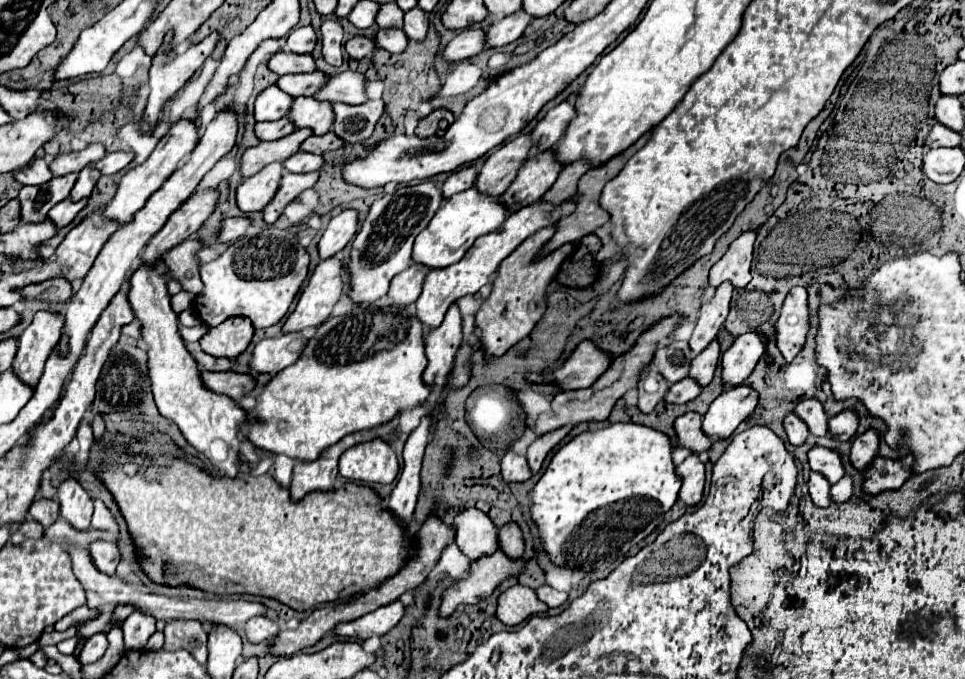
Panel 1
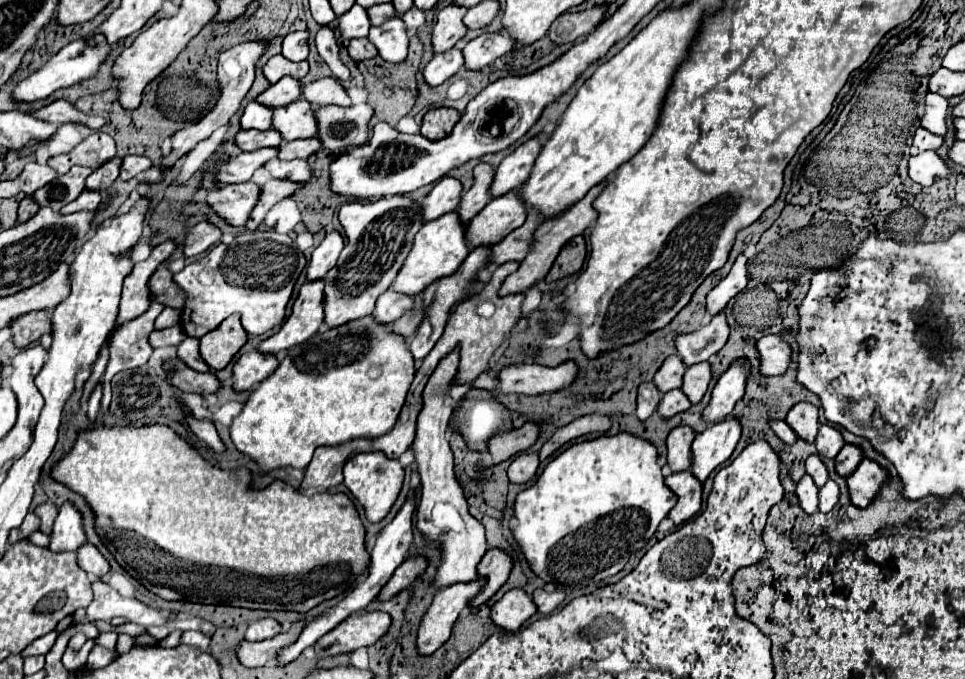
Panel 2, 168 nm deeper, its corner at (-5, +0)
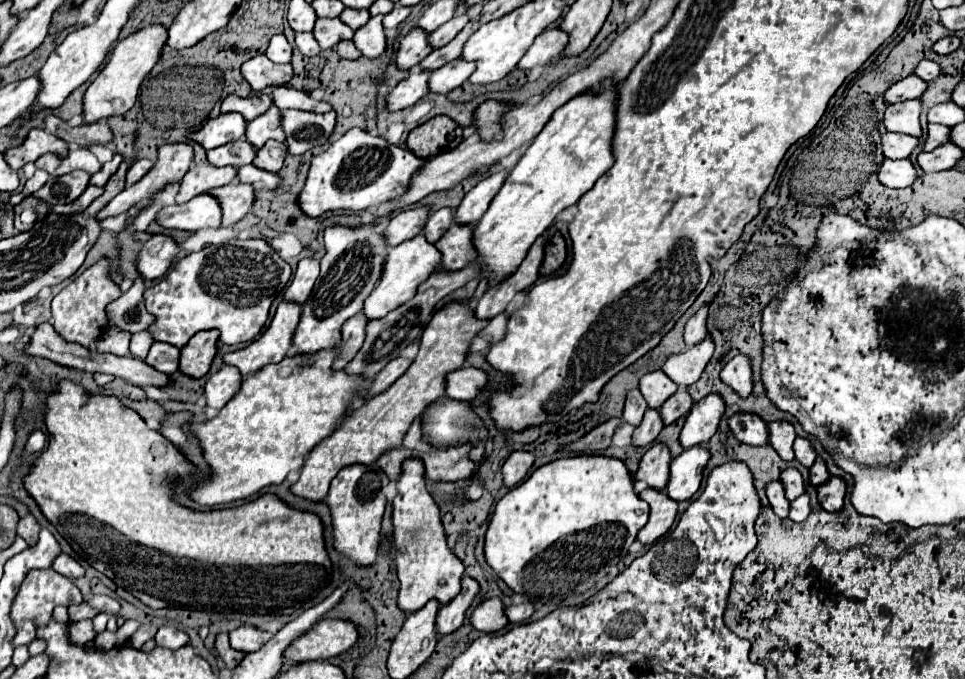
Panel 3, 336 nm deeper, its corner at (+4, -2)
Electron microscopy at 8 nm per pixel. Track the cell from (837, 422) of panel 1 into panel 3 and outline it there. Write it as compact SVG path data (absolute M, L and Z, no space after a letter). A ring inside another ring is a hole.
M799 436L799 438L795 440L793 448L795 448L795 460L799 460L803 466L811 468L813 462L815 462L815 458L817 458L817 452L815 452L815 448L811 446L811 442L809 442L807 438L801 438L801 436Z

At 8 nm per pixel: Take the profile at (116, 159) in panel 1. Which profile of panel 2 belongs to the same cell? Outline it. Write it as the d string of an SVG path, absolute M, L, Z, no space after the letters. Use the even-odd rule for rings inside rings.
M126 156L122 162L122 170L120 170L120 178L122 180L130 180L134 176L138 176L140 172L148 170L152 166L150 158L146 156Z

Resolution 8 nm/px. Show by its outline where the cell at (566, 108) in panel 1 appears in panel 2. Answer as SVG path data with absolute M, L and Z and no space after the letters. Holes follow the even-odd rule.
M536 136L528 142L524 142L522 146L518 146L512 154L508 154L500 162L500 166L496 168L496 176L492 180L492 186L490 186L492 198L512 192L528 178L528 174L534 166L534 158L538 156L538 150L540 150L540 142Z

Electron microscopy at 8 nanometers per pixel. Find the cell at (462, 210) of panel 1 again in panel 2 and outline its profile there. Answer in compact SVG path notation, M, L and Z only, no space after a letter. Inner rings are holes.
M450 212L434 222L426 222L416 238L414 238L414 246L404 262L404 266L400 268L398 276L392 282L392 290L398 294L406 294L406 296L418 296L422 294L432 282L440 280L442 276L452 276L460 264L464 262L464 258L470 254L470 248L466 246L466 238L462 238L462 230L466 228L466 224L458 222L456 212Z

